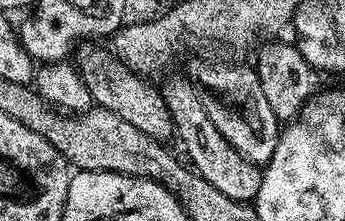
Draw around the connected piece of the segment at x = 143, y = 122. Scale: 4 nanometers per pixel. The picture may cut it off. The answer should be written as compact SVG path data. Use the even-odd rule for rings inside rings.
M89 43L80 50L81 65L79 64L80 75L87 83L87 91L91 91L94 102L107 111L113 111L120 118L127 119L128 123L145 135L151 135L160 141L167 140L170 134L174 134L175 126L160 90L155 85L153 87L153 83L140 73L127 68L120 57L108 52L105 54L97 45L100 44Z

